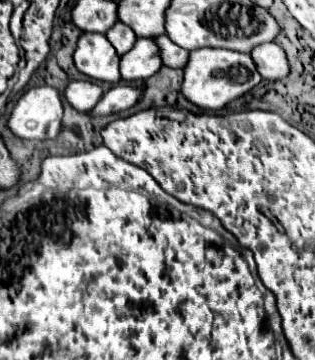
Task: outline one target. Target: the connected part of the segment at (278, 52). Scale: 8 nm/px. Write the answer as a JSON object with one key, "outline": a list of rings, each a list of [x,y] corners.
{"outline":[[[277,43],[259,45],[251,51],[251,57],[263,79],[283,79],[289,75],[289,61]]]}

